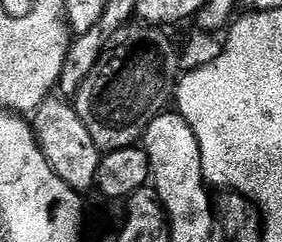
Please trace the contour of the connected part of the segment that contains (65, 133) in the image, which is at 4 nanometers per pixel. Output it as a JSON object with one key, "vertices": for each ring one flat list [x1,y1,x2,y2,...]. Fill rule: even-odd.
{"vertices":[[65,98,44,100,32,113,31,123,33,133,37,135,37,145,41,148,43,158,47,158,51,170,55,170,58,178,67,182,67,186,76,192,88,193,88,188,94,187,95,174,103,153,95,146,87,126,83,126,83,118,79,118,76,107]]}

